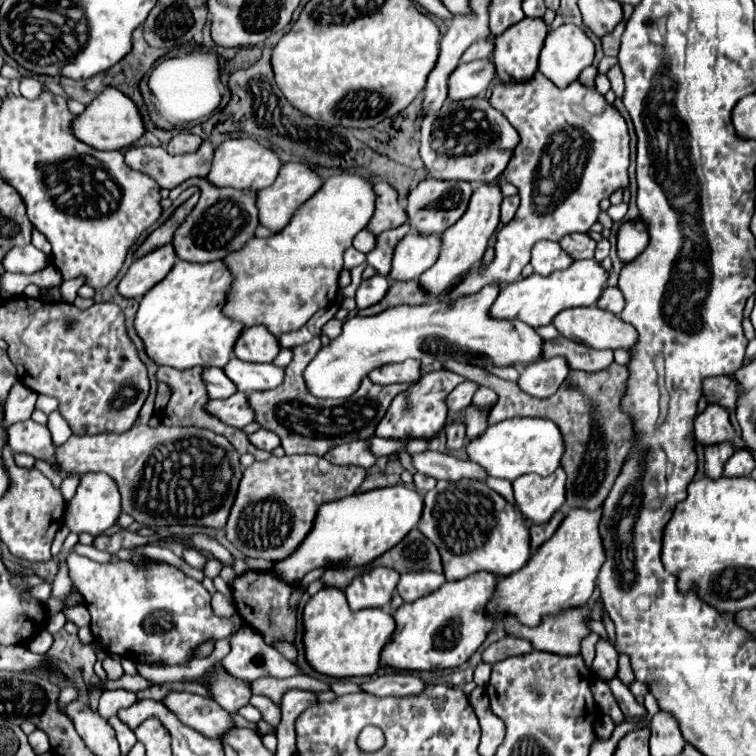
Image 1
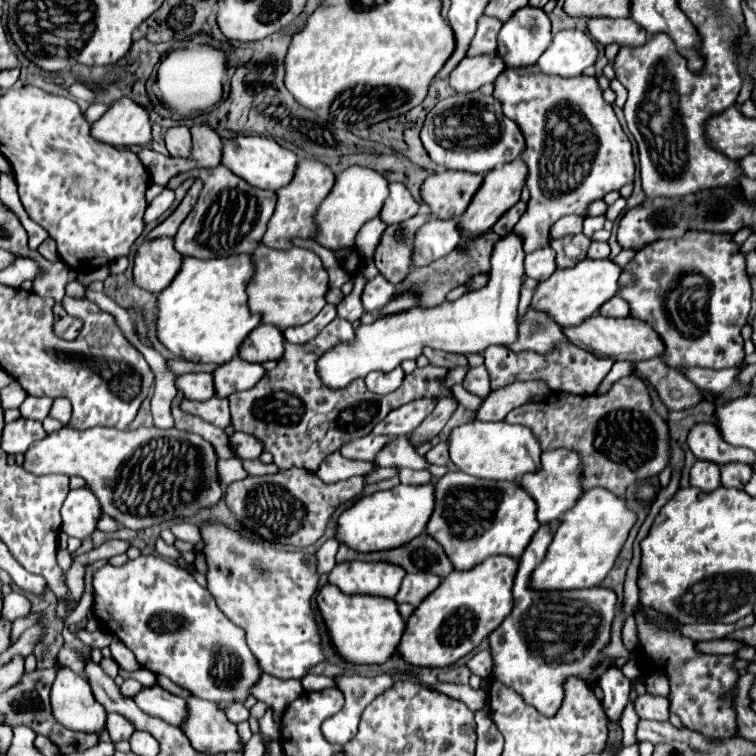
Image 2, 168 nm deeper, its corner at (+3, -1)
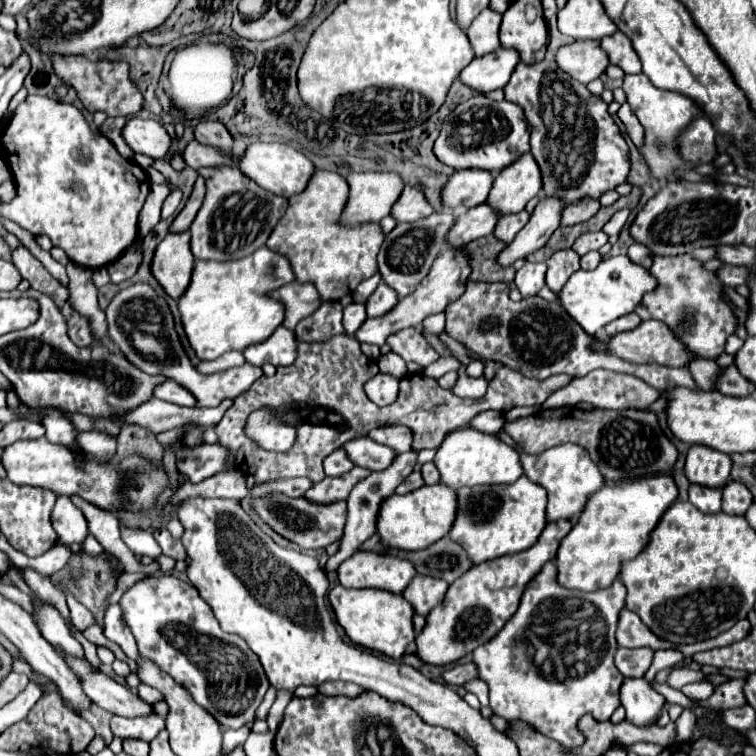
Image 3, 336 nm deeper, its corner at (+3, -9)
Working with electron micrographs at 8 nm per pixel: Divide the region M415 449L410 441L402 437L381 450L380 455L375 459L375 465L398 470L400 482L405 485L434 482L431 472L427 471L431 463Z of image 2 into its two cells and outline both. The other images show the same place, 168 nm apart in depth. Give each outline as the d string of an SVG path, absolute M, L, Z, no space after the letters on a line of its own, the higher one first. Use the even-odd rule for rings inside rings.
M405 437L388 444L388 447L381 450L380 455L375 459L376 467L391 468L400 471L408 468L411 470L428 470L431 463L425 456L418 454L416 447L410 444Z
M408 468L398 471L400 482L405 485L423 485L435 481L431 472L427 470L411 470Z

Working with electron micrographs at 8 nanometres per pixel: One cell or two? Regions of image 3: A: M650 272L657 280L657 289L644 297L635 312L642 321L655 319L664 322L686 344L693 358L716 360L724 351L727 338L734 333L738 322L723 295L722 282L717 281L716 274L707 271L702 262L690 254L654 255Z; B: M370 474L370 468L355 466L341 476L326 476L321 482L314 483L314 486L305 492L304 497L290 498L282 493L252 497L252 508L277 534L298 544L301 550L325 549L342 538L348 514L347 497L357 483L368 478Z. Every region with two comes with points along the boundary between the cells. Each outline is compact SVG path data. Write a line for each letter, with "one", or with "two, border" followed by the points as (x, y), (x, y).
A: one
B: two, border (303, 497), (310, 502), (319, 504), (333, 503), (338, 500), (345, 501)

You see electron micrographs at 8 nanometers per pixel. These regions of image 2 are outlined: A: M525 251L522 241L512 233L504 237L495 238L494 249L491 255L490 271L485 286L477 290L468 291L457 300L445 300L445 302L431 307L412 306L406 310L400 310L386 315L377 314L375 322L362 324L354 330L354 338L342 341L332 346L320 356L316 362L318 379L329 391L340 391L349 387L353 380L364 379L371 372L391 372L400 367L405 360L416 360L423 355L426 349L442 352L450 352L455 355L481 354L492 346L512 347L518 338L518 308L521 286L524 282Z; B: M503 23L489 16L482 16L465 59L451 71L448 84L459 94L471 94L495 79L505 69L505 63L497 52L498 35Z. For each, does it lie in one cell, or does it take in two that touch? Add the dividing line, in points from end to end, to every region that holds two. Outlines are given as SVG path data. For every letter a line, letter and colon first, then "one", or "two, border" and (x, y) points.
A: one
B: two, border (496, 51), (491, 51), (488, 54), (466, 56)

